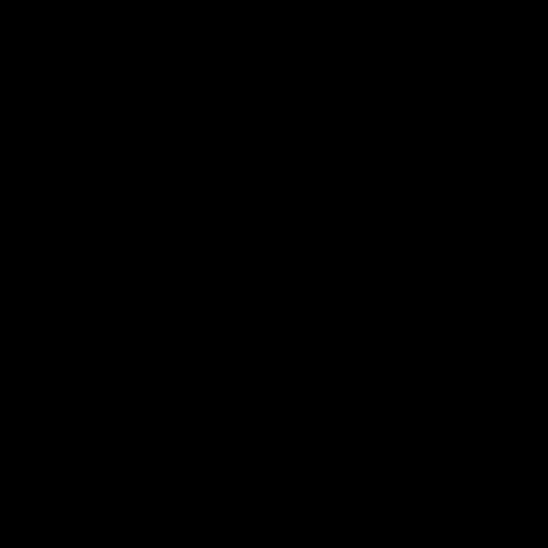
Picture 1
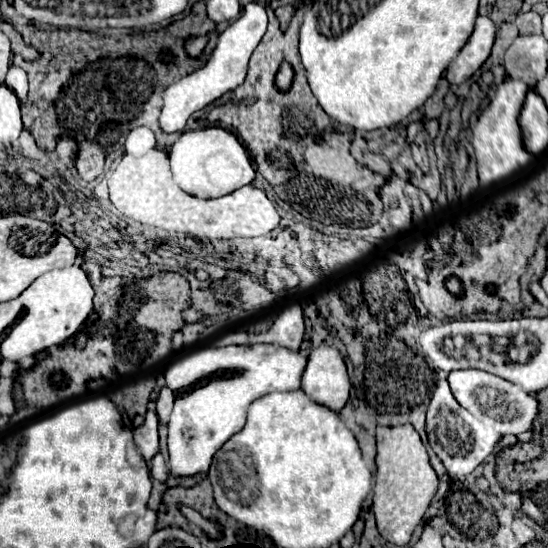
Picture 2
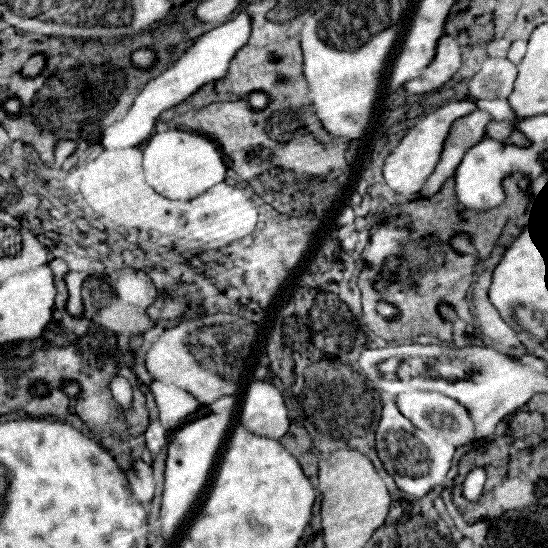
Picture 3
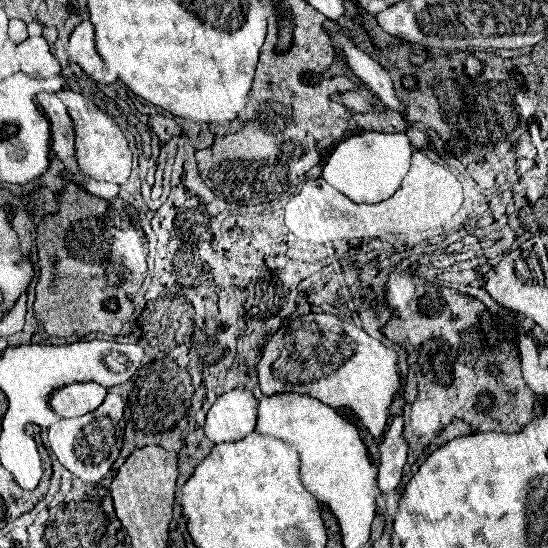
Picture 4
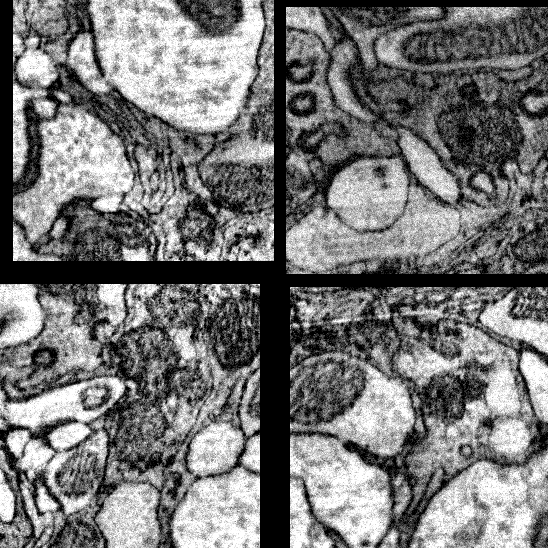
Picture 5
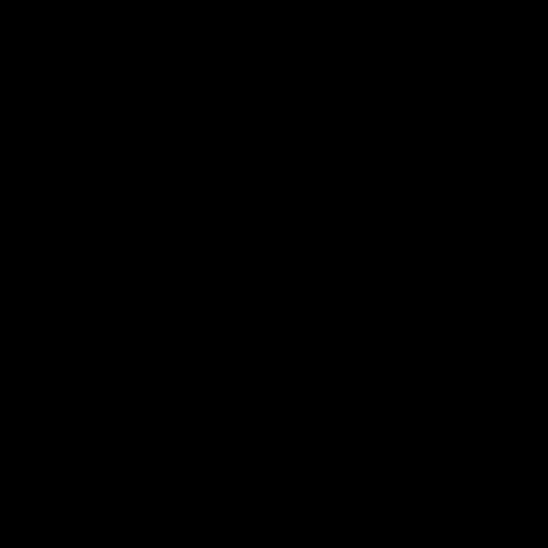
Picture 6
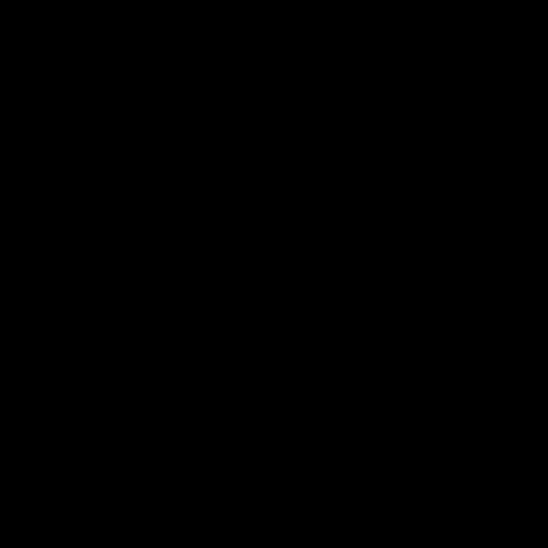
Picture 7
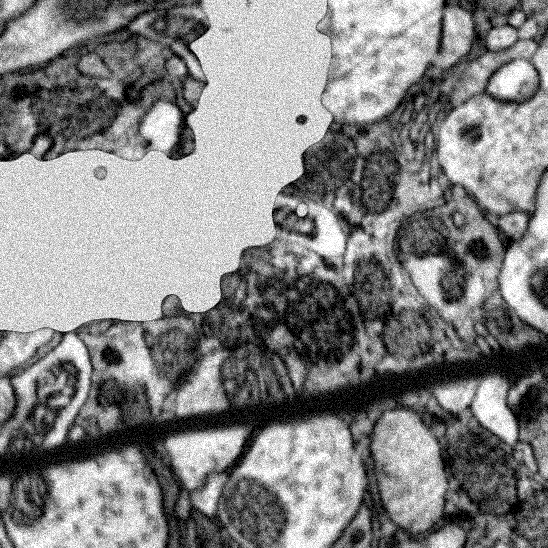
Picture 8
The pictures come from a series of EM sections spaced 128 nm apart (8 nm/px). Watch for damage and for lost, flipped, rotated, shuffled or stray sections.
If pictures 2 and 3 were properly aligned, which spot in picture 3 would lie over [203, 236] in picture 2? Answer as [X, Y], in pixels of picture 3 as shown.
[180, 234]

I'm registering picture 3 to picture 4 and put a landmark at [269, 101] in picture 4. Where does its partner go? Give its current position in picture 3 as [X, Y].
[281, 110]

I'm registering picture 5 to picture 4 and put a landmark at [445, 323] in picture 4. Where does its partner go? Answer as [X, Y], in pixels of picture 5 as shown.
[443, 353]

